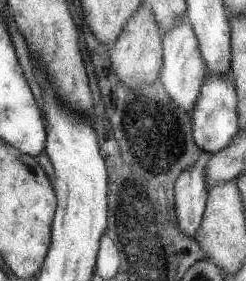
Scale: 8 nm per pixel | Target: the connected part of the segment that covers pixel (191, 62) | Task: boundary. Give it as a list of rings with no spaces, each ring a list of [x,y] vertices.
[[[184,16],[181,22],[163,36],[163,70],[160,73],[160,84],[168,96],[182,112],[190,112],[199,98],[203,82],[207,80],[207,65],[199,51],[199,43],[194,27],[189,18]]]

